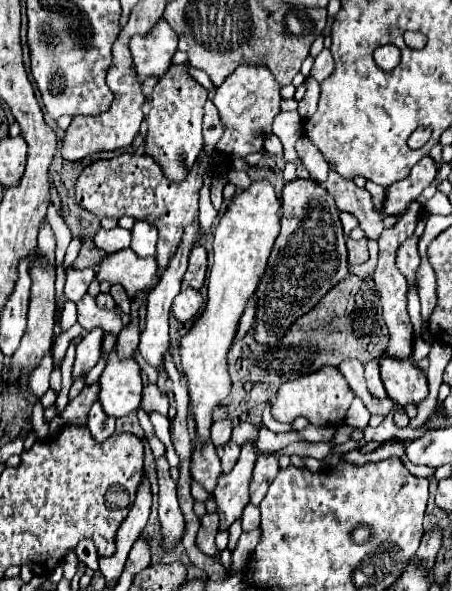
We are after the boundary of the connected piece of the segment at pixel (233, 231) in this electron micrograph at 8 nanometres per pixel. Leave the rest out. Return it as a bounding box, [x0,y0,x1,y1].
[179,180,281,444]

